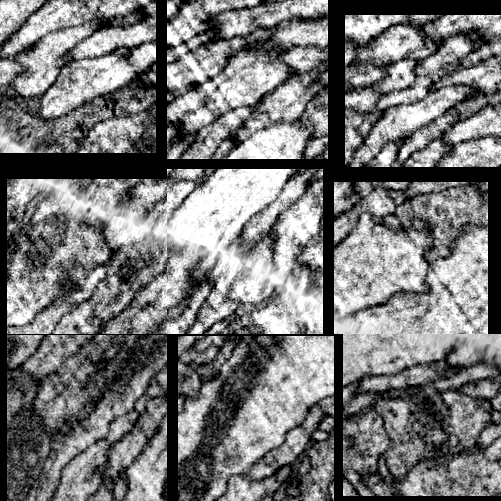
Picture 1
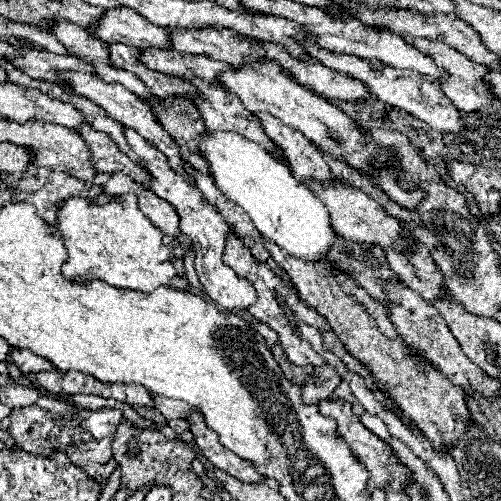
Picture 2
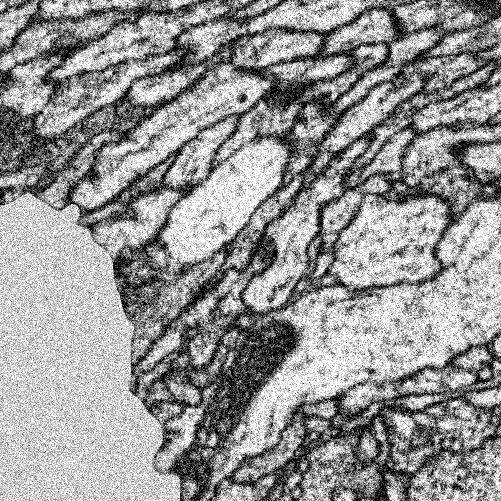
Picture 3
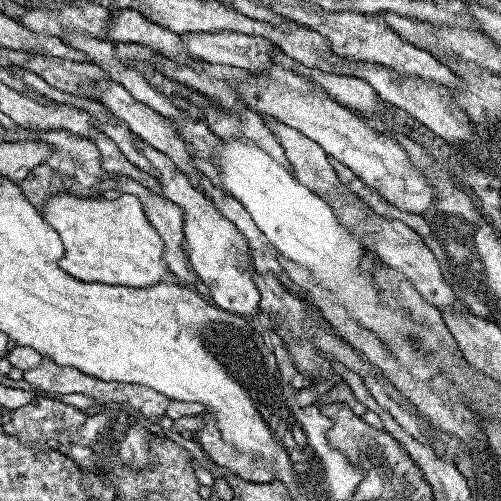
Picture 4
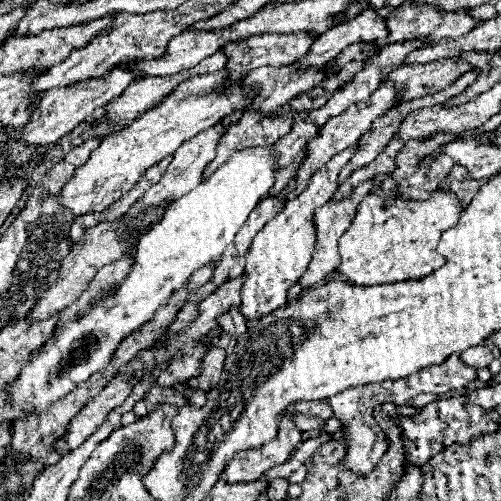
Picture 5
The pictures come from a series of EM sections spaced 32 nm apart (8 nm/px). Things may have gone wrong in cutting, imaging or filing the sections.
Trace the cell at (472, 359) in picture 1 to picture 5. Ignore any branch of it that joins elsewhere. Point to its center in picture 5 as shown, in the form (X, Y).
(478, 357)

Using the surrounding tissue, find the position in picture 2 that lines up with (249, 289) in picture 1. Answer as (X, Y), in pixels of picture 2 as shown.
(232, 293)

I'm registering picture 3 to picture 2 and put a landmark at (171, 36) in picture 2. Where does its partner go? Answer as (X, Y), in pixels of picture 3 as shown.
(329, 36)

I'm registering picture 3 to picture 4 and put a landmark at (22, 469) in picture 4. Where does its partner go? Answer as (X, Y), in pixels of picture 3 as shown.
(478, 469)

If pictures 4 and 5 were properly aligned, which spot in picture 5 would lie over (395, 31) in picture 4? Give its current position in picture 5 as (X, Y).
(105, 31)

